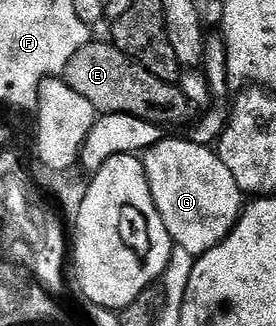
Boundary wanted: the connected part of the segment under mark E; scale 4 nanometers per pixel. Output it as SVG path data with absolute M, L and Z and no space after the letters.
M92 40L87 46L80 48L80 52L76 52L72 60L68 60L64 81L73 90L80 92L80 96L84 96L84 100L88 100L88 104L92 104L99 115L130 113L165 128L191 121L190 102L181 90L181 85L160 80L160 76L152 76L148 68L128 58L110 40Z

